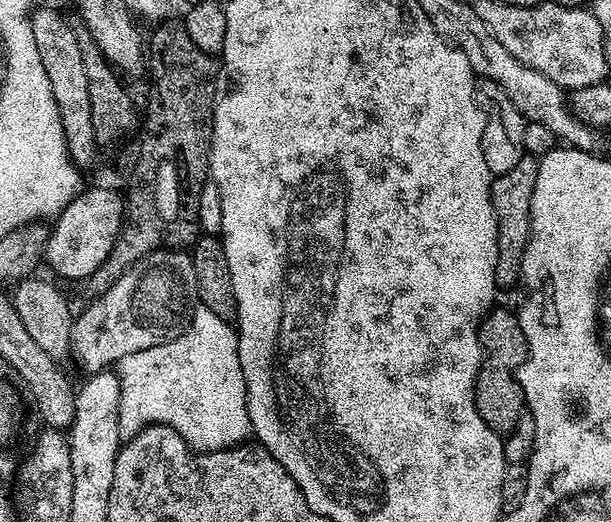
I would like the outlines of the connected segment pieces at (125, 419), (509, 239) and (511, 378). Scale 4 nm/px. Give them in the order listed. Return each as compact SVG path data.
M197 311L185 335L165 344L150 346L148 352L130 354L115 365L114 371L122 382L121 437L137 436L149 424L165 424L176 431L197 454L234 448L249 439L248 395L246 382L242 378L242 362L236 359L236 330L229 321L220 320L218 314Z
M525 154L506 174L492 181L492 205L498 226L498 266L496 267L497 289L512 288L521 283L522 258L526 254L528 239L532 233L532 199L534 182L538 182L539 159Z
M493 307L480 323L482 359L476 379L476 409L490 430L507 434L518 426L518 418L522 418L526 410L518 373L528 359L528 343L526 334L522 334L519 315L513 309L511 312L508 308L500 307Z

